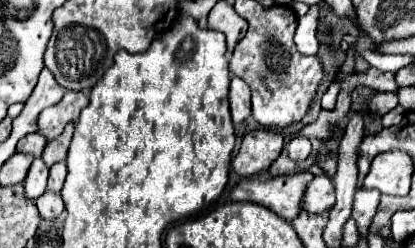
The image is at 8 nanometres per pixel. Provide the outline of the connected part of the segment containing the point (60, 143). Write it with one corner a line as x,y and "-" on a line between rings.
66,125
66,129
62,131
60,137
56,137
54,141
48,141
44,153
42,153
42,161
52,167
54,163
58,161
66,161
68,157
68,147
70,147
70,141
72,141
72,131
74,131
74,125

